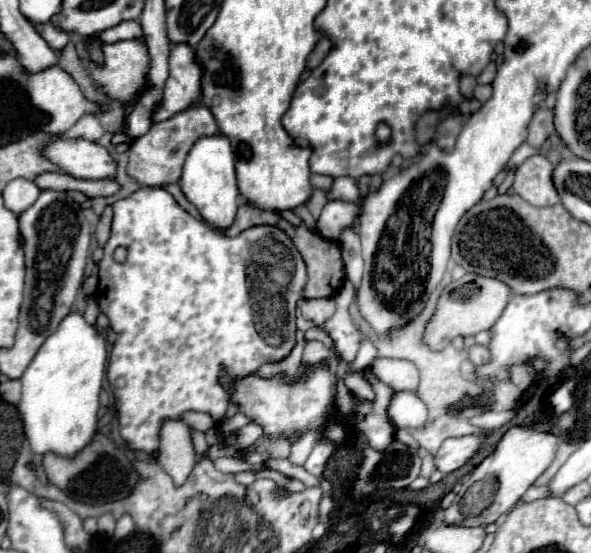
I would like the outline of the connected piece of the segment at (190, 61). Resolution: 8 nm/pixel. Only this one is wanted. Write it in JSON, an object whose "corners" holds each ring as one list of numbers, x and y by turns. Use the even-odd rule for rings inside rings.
{"corners":[[180,42,178,46,170,46,170,56,168,56,168,80,164,84,164,96,154,106,152,112,152,122,162,122,172,118,174,114,198,104,202,98,202,66,198,66,194,58,194,48,186,46,186,42]]}

